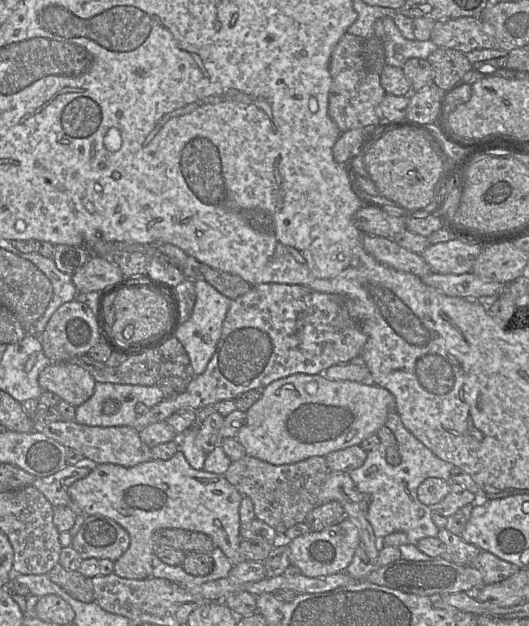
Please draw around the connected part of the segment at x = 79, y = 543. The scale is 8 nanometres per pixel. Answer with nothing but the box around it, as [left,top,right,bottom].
[72,516,130,559]

